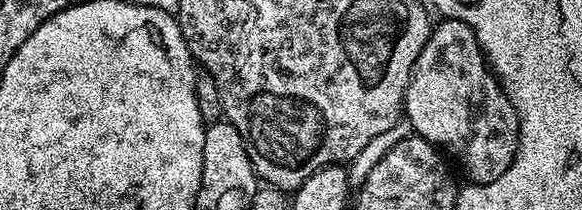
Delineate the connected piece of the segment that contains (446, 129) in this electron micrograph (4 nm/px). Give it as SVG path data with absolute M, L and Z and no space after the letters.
M441 18L440 24L433 26L428 33L428 40L412 70L412 79L404 94L403 114L413 132L421 135L427 143L447 151L455 160L464 165L464 169L473 184L493 183L512 163L513 148L508 148L508 127L515 128L518 120L512 103L504 93L497 76L490 70L486 56L480 50L476 31L463 18Z

